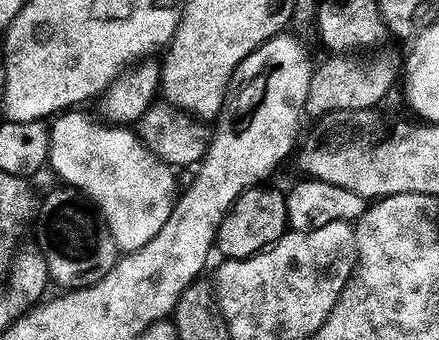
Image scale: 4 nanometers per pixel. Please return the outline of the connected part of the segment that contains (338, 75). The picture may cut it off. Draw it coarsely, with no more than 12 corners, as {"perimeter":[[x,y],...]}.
{"perimeter":[[333,54],[313,69],[304,115],[373,107],[403,60]]}

